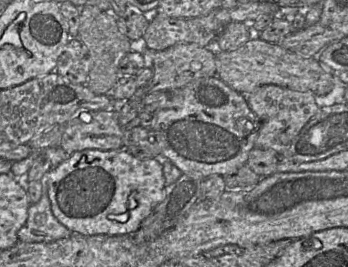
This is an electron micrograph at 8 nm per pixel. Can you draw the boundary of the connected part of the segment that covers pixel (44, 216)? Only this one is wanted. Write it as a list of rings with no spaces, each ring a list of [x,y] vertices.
[[[41,180],[41,182],[43,184],[42,197],[36,204],[30,205],[27,220],[17,233],[19,242],[52,242],[64,239],[71,234],[70,230],[63,226],[53,215],[47,194],[47,184],[45,180]]]

